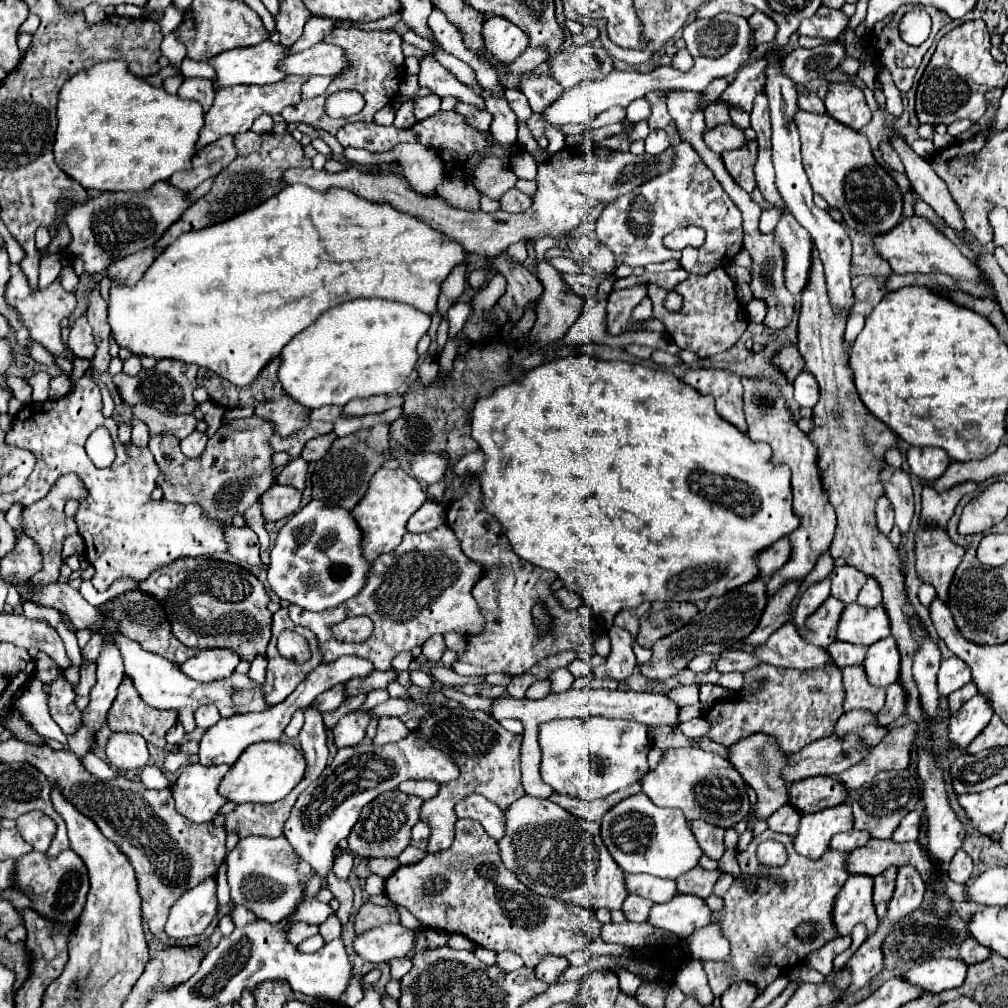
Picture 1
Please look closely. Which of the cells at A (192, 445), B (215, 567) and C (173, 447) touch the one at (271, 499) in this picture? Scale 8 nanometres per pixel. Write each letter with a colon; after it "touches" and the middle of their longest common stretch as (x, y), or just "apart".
A: apart
B: apart
C: touches (265, 491)

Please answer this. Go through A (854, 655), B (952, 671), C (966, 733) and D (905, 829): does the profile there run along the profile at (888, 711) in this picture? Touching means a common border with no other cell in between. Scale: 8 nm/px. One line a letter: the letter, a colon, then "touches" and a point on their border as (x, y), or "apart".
A: apart
B: apart
C: apart
D: apart

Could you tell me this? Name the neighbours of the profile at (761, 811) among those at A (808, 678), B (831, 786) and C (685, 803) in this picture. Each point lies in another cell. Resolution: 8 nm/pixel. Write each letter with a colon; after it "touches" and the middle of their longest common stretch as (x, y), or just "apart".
A: touches (763, 735)
B: touches (786, 794)
C: touches (737, 770)

